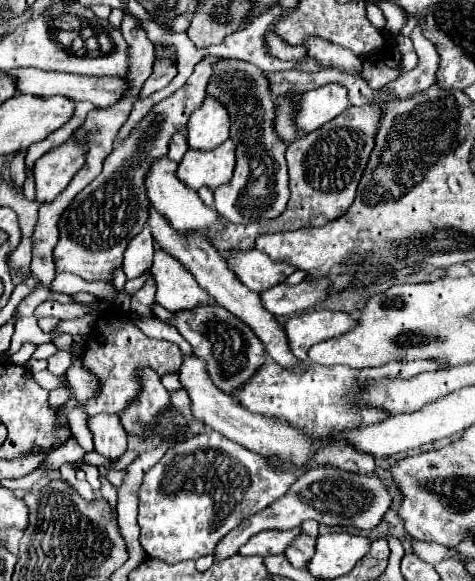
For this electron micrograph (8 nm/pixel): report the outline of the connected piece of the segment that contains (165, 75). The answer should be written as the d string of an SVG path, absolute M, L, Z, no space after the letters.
M157 63L153 65L153 73L151 77L143 83L143 89L139 93L139 99L145 99L149 95L153 95L155 91L161 91L163 87L167 87L171 83L171 79L177 75L177 67L173 63Z

